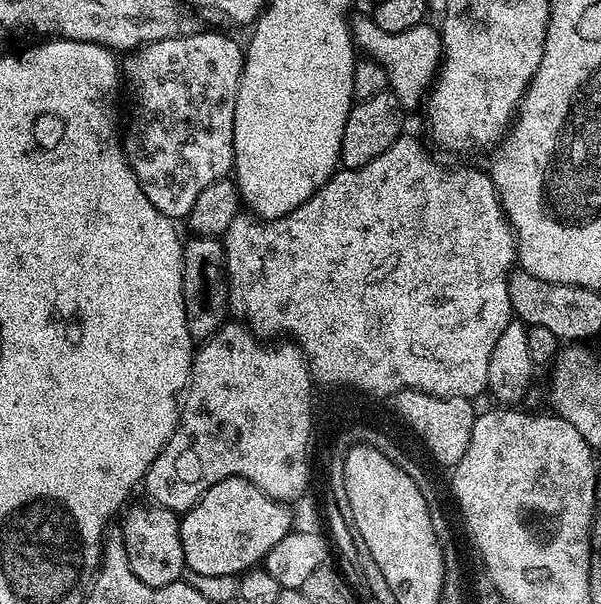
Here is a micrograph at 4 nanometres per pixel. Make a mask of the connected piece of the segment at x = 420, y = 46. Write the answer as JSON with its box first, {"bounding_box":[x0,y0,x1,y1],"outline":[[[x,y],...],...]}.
{"bounding_box":[349,17,443,111],"outline":[[[354,17],[349,24],[353,33],[353,45],[364,57],[374,58],[387,72],[389,90],[400,100],[406,111],[420,107],[426,101],[427,95],[440,71],[443,61],[441,35],[429,24],[409,28],[407,32],[383,32],[372,17]]]}

